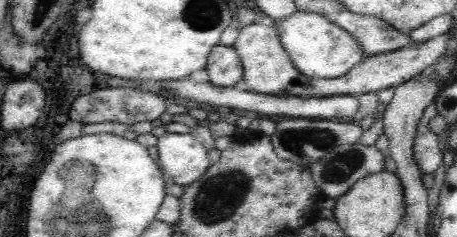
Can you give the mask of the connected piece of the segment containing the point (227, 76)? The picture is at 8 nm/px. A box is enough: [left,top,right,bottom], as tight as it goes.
[206,43,244,86]

